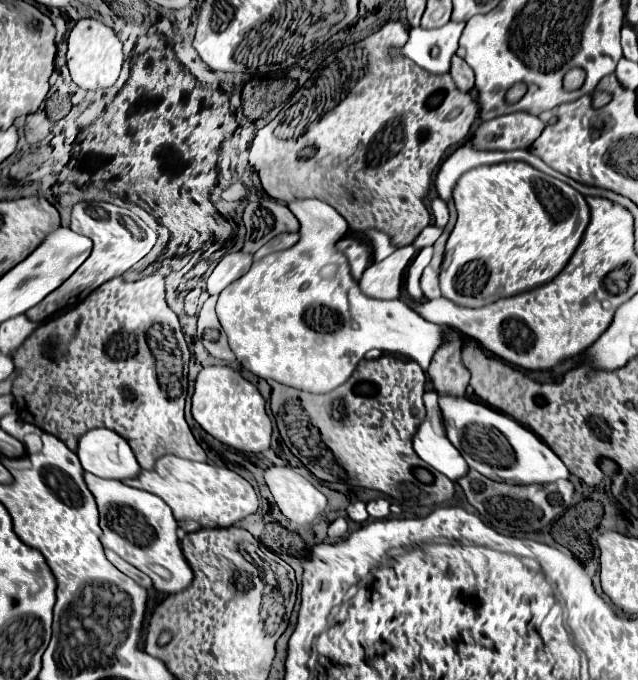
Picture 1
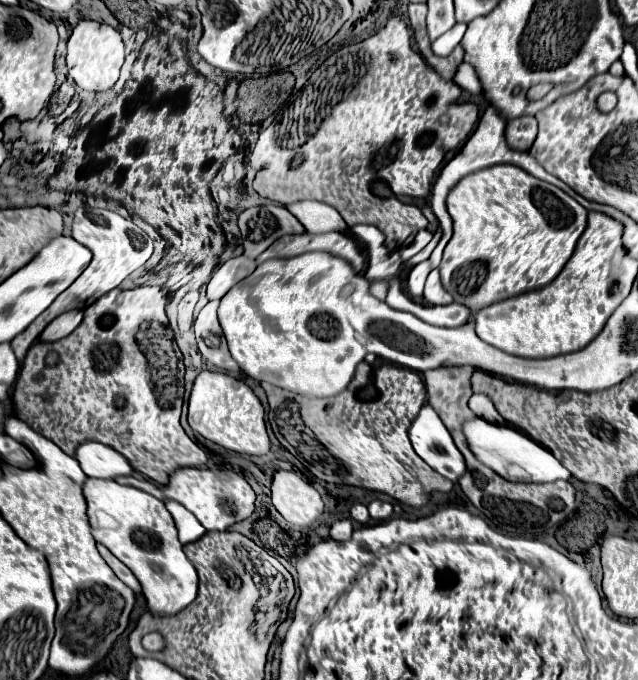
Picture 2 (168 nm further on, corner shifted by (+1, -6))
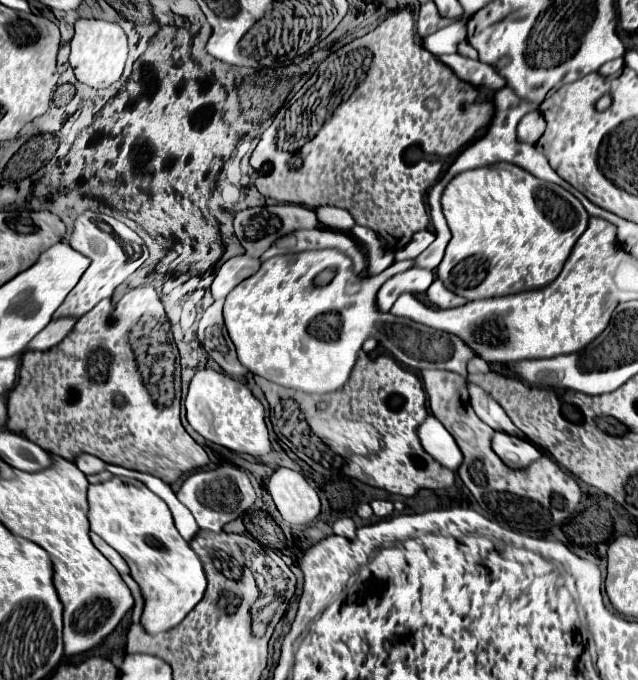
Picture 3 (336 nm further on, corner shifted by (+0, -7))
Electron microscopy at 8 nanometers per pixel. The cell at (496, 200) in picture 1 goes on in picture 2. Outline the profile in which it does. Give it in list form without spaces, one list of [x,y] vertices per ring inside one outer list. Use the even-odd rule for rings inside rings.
[[[512,164],[490,166],[462,178],[450,190],[446,204],[454,220],[454,236],[444,248],[444,258],[438,270],[444,290],[452,294],[454,302],[464,304],[472,314],[488,304],[550,284],[570,260],[574,246],[586,228],[588,214],[584,206],[580,206],[564,190],[534,178]]]

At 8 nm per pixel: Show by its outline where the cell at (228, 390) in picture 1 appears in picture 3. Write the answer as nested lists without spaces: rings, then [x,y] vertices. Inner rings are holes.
[[[215,369],[197,371],[185,397],[185,409],[189,425],[211,443],[253,457],[263,457],[271,451],[263,405],[253,397],[247,385],[225,373],[219,373]]]

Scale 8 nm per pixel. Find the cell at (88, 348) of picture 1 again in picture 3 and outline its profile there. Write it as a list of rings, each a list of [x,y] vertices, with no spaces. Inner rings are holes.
[[[141,285],[131,289],[117,305],[111,305],[111,299],[101,301],[89,313],[85,313],[69,335],[47,351],[27,351],[21,359],[19,379],[7,399],[9,419],[7,429],[19,435],[25,435],[29,441],[45,447],[45,451],[73,461],[79,453],[97,455],[105,463],[121,465],[127,469],[143,471],[163,479],[165,483],[177,481],[183,473],[205,467],[209,457],[205,449],[193,441],[193,437],[185,431],[179,419],[179,407],[157,409],[149,399],[149,391],[145,389],[141,373],[138,371],[135,355],[129,347],[127,335],[135,325],[133,319],[141,315],[141,311],[149,311],[149,307],[157,307],[157,291],[151,285]],[[135,407],[145,407],[137,409]],[[131,411],[131,415],[129,415]],[[125,415],[129,415],[129,429],[125,429]]]

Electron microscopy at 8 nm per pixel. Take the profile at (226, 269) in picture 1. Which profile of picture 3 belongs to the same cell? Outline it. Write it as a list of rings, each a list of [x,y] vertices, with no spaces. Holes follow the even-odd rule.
[[[237,255],[237,257],[227,259],[219,267],[219,271],[215,275],[215,281],[211,285],[213,297],[215,299],[225,299],[233,287],[237,287],[243,279],[251,277],[259,267],[261,267],[261,261],[253,259],[249,255]]]

